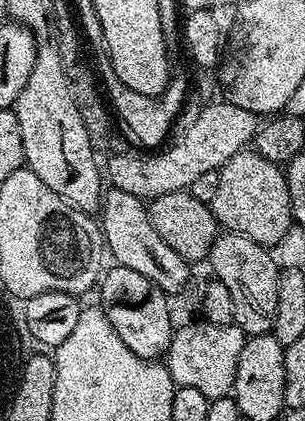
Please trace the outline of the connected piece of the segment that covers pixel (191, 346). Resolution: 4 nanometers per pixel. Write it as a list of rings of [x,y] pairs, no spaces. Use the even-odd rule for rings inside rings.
[[[197,321],[185,327],[177,326],[166,352],[166,366],[172,382],[177,387],[198,389],[209,401],[231,395],[234,373],[238,369],[238,353],[242,353],[245,338],[243,329],[235,325]]]

